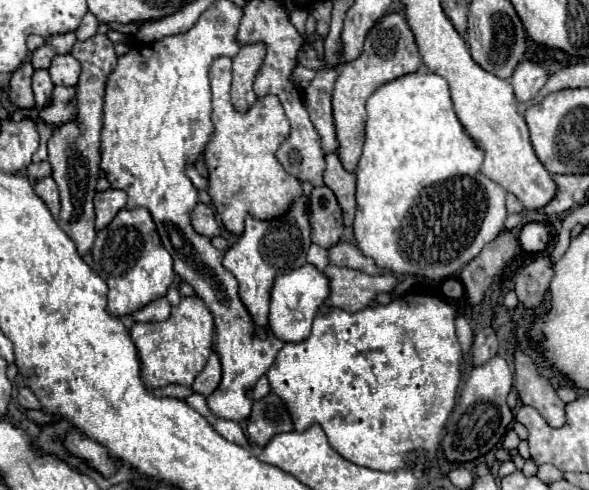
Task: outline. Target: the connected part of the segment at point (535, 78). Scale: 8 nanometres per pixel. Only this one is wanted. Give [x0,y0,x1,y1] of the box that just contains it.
[510,61,546,103]

